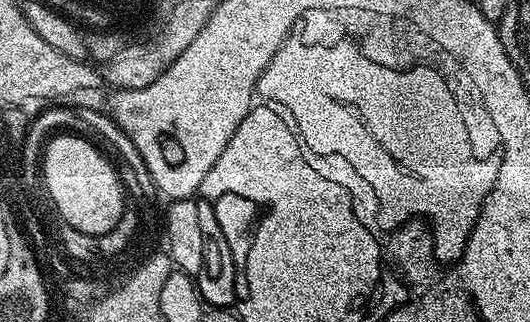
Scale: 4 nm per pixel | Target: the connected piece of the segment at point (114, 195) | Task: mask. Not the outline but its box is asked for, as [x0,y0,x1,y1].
[43,134,126,234]

